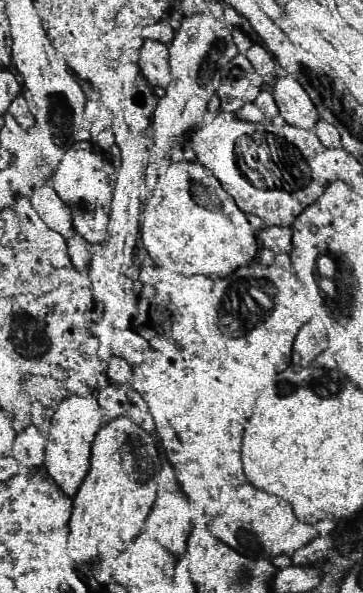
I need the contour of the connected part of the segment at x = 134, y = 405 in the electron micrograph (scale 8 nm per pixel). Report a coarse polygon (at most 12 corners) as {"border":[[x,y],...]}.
{"border":[[129,383],[97,393],[103,423],[127,415],[147,431],[155,423],[147,403]]}

